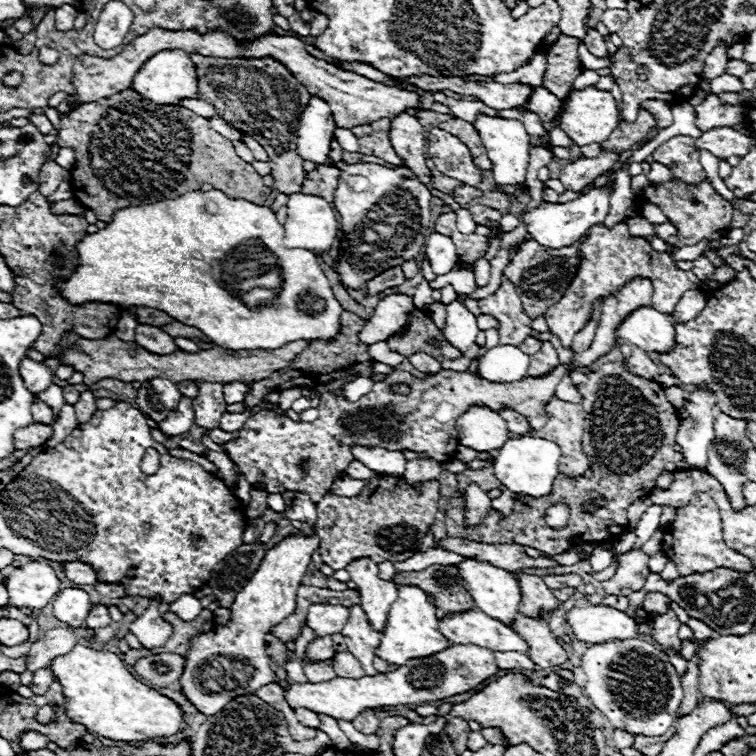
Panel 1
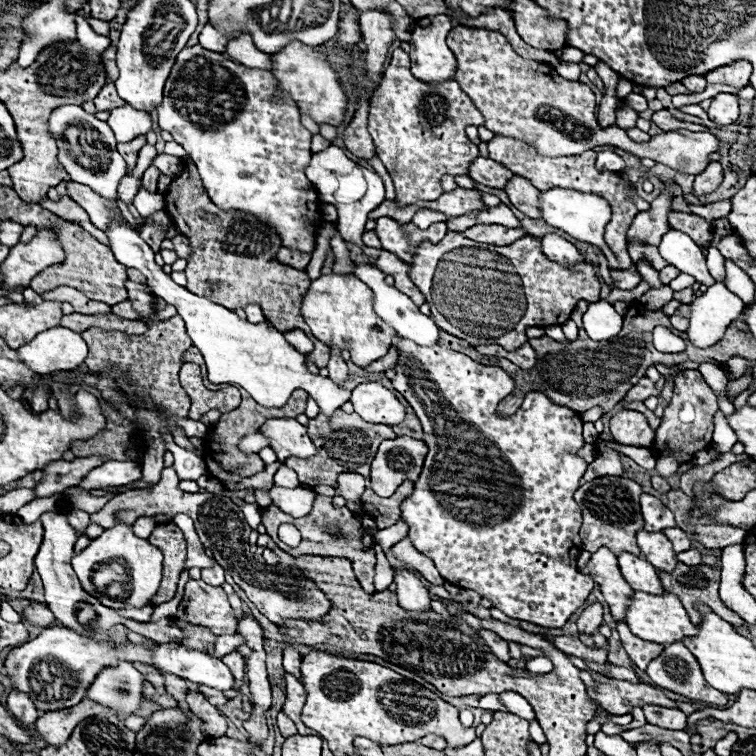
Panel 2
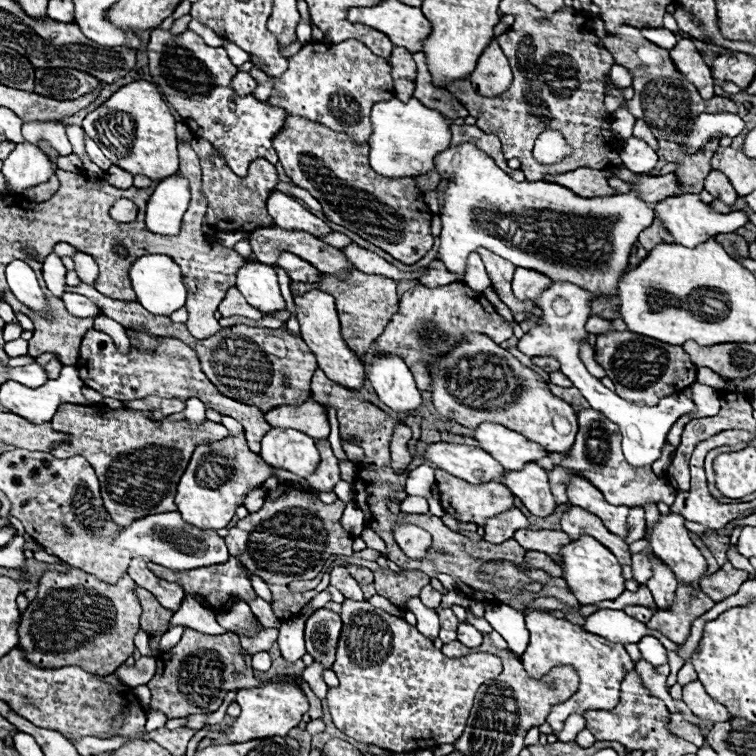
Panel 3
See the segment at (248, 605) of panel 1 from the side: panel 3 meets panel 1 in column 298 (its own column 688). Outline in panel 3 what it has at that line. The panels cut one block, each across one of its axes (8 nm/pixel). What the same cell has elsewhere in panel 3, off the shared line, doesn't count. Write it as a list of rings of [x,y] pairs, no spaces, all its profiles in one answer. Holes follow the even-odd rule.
[[[678,512],[660,514],[650,532],[650,546],[654,554],[676,574],[680,584],[698,588],[698,582],[706,572],[706,560],[692,544],[684,522],[684,516]]]

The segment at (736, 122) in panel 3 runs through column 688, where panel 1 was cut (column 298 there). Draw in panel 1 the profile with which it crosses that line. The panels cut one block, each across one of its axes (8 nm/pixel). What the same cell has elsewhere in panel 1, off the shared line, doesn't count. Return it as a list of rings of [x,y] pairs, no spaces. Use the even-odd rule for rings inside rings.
[[[310,98],[306,110],[300,116],[300,128],[296,138],[298,154],[314,164],[324,164],[330,152],[334,128],[336,124],[330,106],[320,98]]]

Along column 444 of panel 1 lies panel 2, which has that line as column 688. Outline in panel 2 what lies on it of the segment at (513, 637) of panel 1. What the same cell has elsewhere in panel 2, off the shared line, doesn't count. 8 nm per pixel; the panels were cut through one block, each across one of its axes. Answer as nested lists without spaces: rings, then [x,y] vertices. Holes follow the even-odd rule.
[[[634,592],[632,604],[626,612],[626,622],[638,638],[648,642],[658,642],[658,644],[672,644],[672,642],[680,642],[682,638],[698,634],[698,628],[690,622],[686,610],[682,608],[680,600],[674,594],[652,596],[646,592]]]

